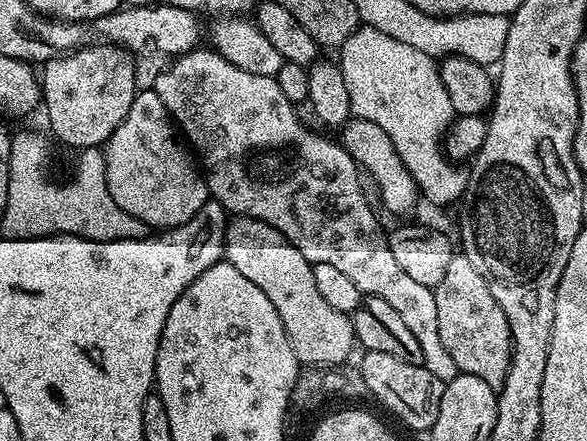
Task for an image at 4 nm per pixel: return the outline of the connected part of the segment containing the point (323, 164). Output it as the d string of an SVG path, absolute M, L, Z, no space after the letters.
M213 48L189 50L171 62L174 63L152 82L152 89L158 93L177 129L200 159L201 169L206 173L206 187L213 201L221 204L231 215L255 218L276 228L276 232L300 248L300 256L304 256L304 260L312 264L334 265L338 271L344 272L344 276L351 278L352 284L356 284L364 296L380 296L380 300L396 308L396 312L400 312L404 319L404 325L420 344L422 365L432 372L432 376L436 376L436 380L445 383L452 381L460 371L440 340L433 289L412 280L412 276L400 268L396 256L392 256L387 231L382 231L369 200L365 198L360 167L342 147L341 141L334 139L333 142L309 130L298 119L294 111L297 110L295 103L290 102L284 92L280 92L277 77L254 76L244 72L243 68L229 63Z

